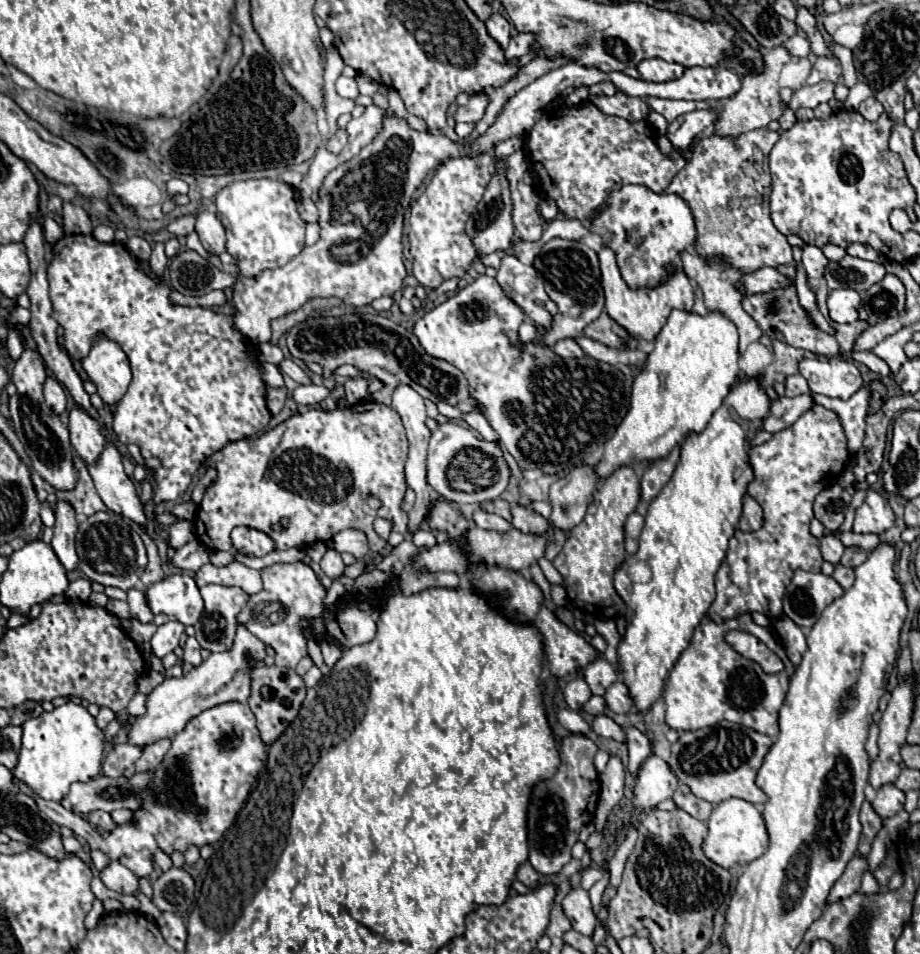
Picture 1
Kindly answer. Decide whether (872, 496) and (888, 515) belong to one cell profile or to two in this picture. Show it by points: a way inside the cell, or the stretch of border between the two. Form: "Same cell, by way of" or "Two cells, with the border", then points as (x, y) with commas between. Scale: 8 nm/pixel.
Same cell, by way of (885, 515)

